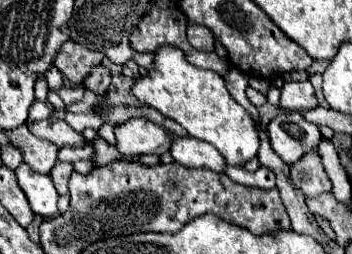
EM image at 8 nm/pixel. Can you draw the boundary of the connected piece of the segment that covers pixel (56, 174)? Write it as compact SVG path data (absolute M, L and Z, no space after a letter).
M57 160L51 169L50 175L59 195L67 195L67 183L69 183L69 177L71 177L73 170L74 166L72 163L61 162L59 160Z

